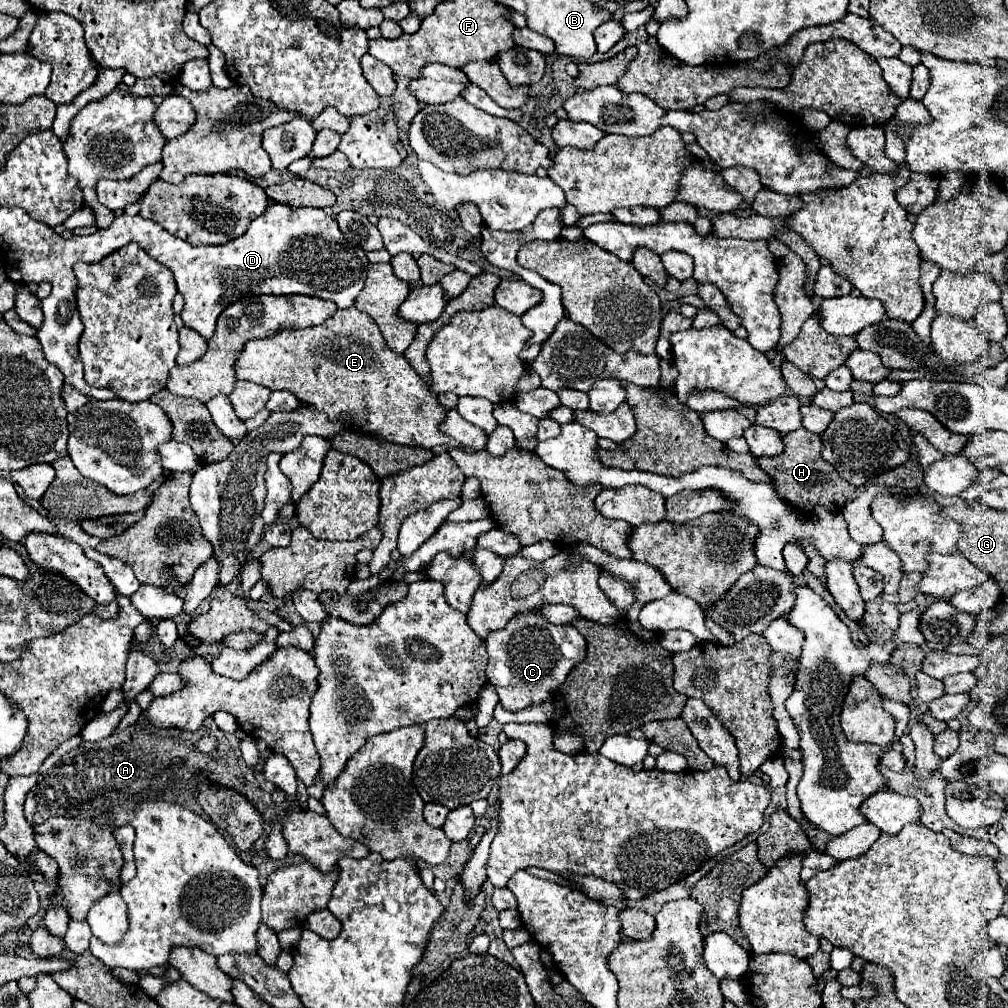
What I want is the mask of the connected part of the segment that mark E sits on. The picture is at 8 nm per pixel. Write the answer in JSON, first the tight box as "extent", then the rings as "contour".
{"extent":[235,306,460,448],"contour":[[[355,306],[337,310],[333,318],[319,326],[283,330],[271,338],[247,340],[235,360],[235,376],[237,380],[251,380],[271,390],[287,390],[295,394],[299,402],[325,412],[331,422],[337,422],[341,414],[347,412],[351,416],[351,430],[359,434],[379,434],[381,438],[403,446],[429,448],[431,444],[460,447],[458,442],[439,432],[439,424],[445,420],[449,410],[437,402],[437,394],[429,390],[427,382],[411,368],[407,358],[387,348],[375,320],[371,320],[365,312],[359,312]]]}

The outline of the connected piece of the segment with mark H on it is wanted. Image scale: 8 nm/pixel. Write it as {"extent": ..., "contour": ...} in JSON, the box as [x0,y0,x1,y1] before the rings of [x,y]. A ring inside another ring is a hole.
{"extent":[757,428,855,512],"contour":[[[799,428],[783,436],[783,446],[785,448],[779,456],[757,458],[757,464],[767,474],[771,474],[777,486],[777,494],[803,512],[811,512],[815,506],[825,506],[831,512],[841,512],[841,508],[855,496],[855,488],[849,482],[843,482],[843,478],[835,474],[835,468],[829,462],[821,460],[821,438],[807,432],[805,428]]]}

